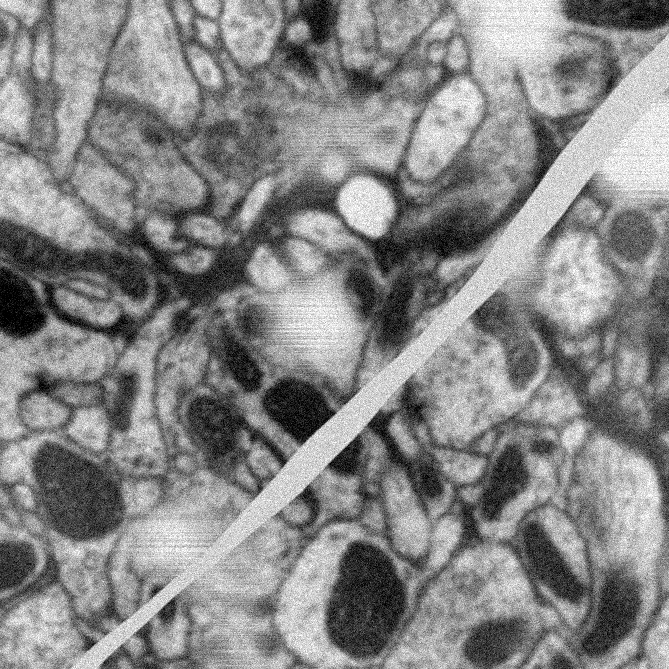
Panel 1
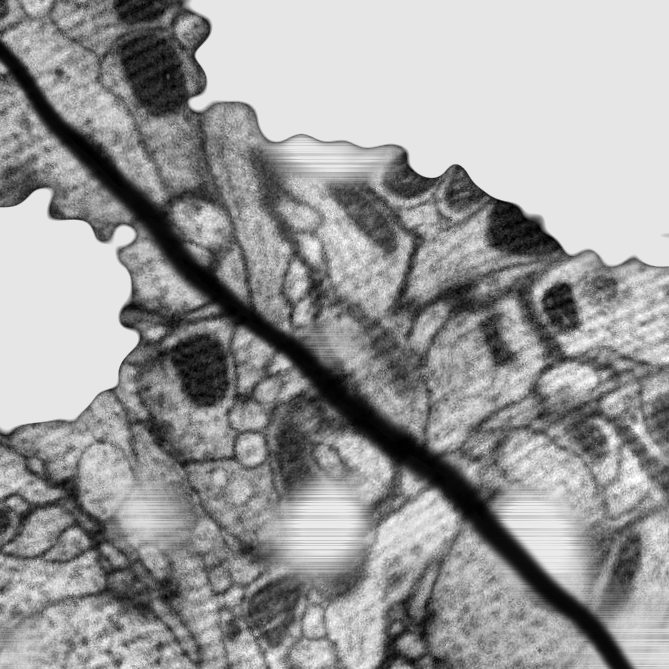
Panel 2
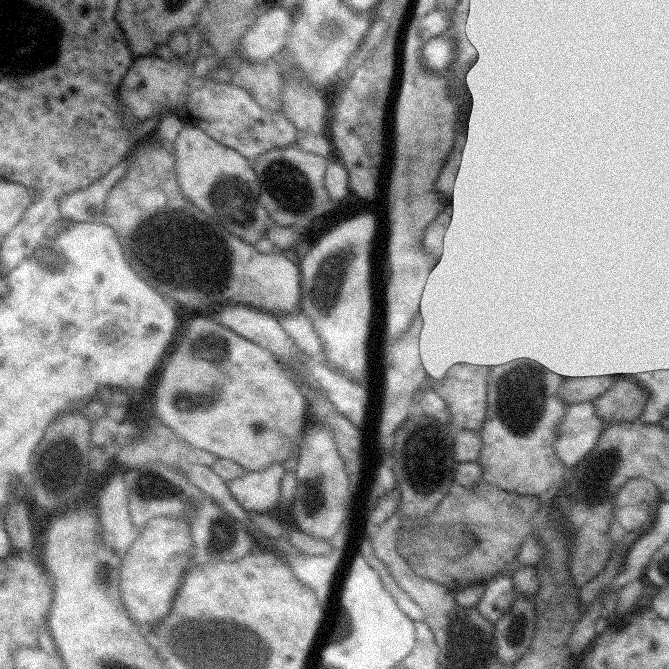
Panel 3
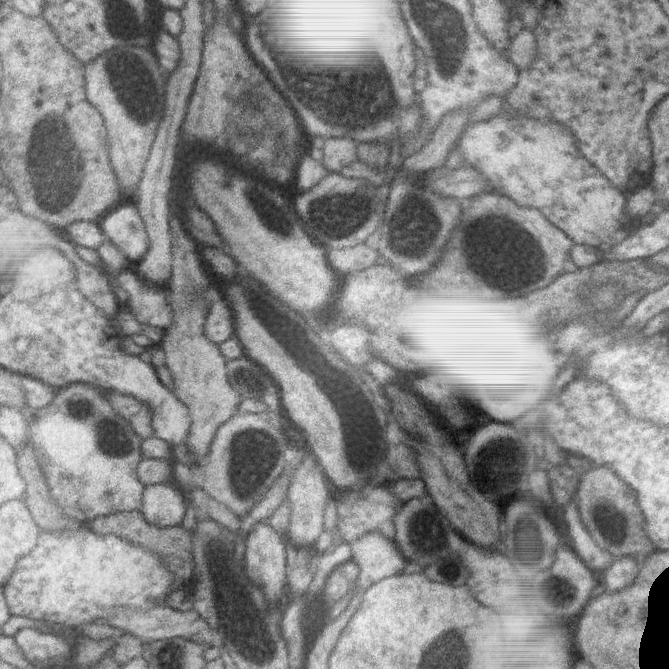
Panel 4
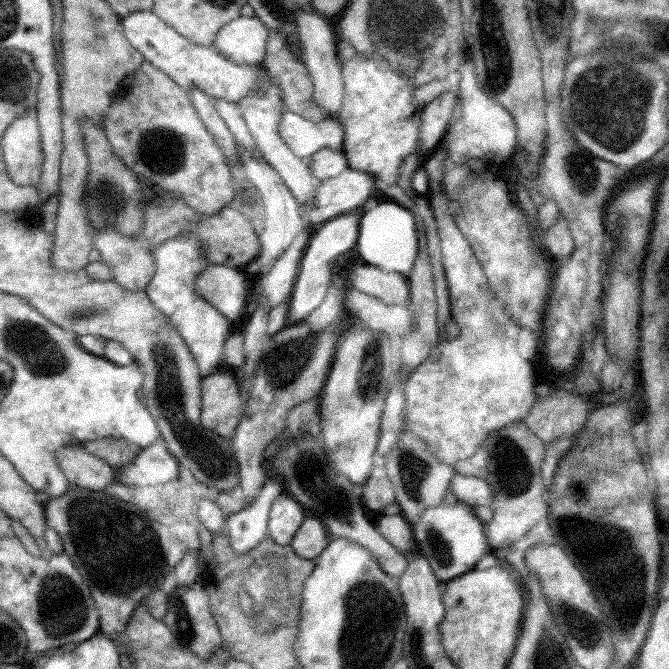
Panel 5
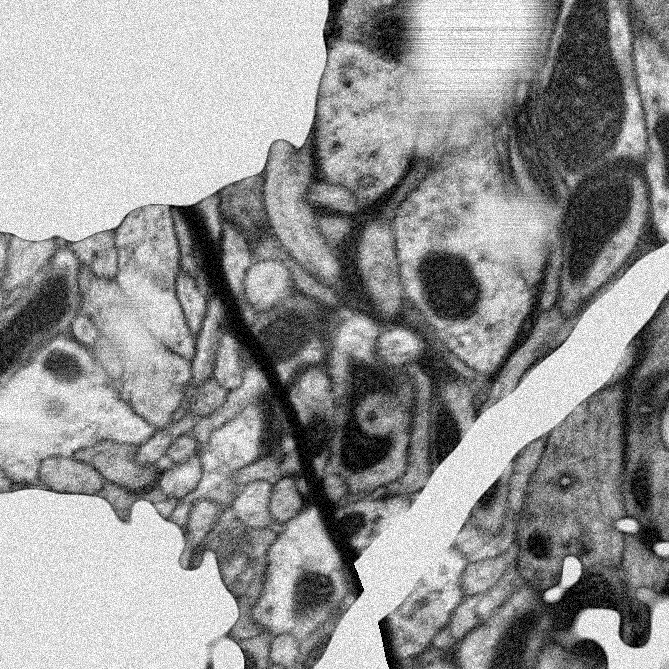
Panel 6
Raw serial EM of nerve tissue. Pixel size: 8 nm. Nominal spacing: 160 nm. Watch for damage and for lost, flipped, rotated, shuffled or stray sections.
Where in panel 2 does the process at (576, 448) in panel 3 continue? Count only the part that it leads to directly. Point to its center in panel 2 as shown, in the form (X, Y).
(124, 379)

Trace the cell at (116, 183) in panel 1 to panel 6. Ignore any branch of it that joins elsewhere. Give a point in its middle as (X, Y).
(96, 245)

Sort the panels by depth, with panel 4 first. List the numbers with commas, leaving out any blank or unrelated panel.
4, 2, 3, 1, 5, 6

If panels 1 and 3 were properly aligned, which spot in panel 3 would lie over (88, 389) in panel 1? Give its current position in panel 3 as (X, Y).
(561, 393)

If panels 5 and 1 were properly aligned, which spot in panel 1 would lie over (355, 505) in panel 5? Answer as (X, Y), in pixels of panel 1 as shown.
(361, 474)

